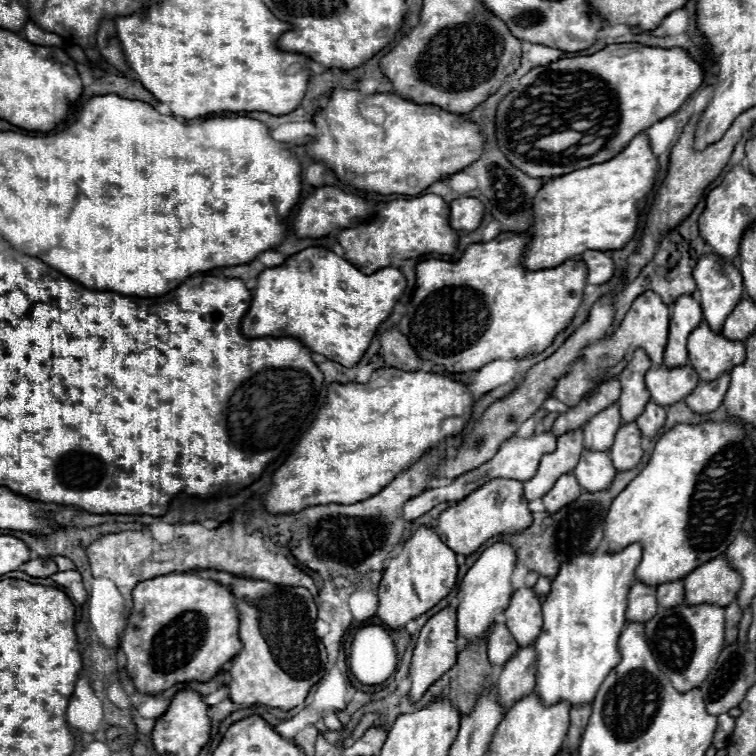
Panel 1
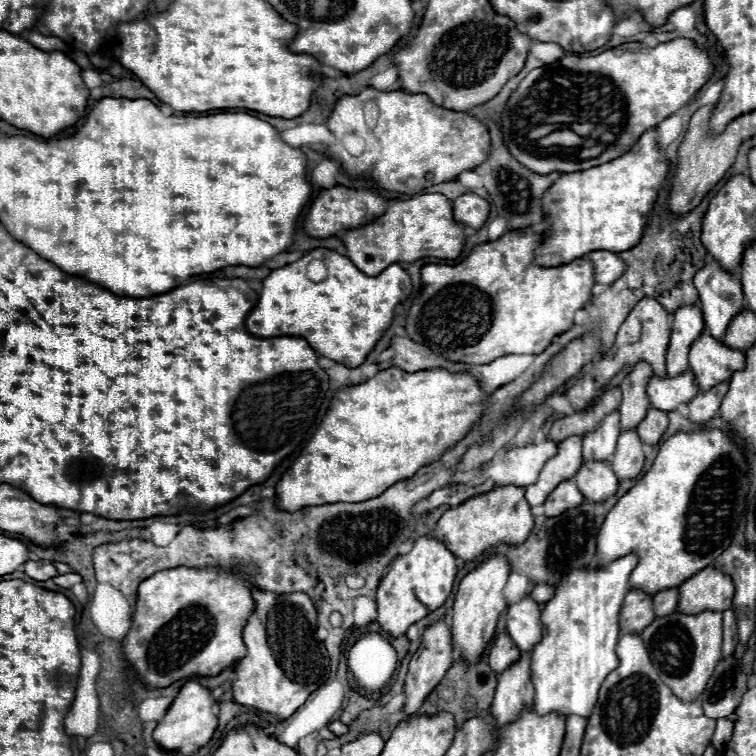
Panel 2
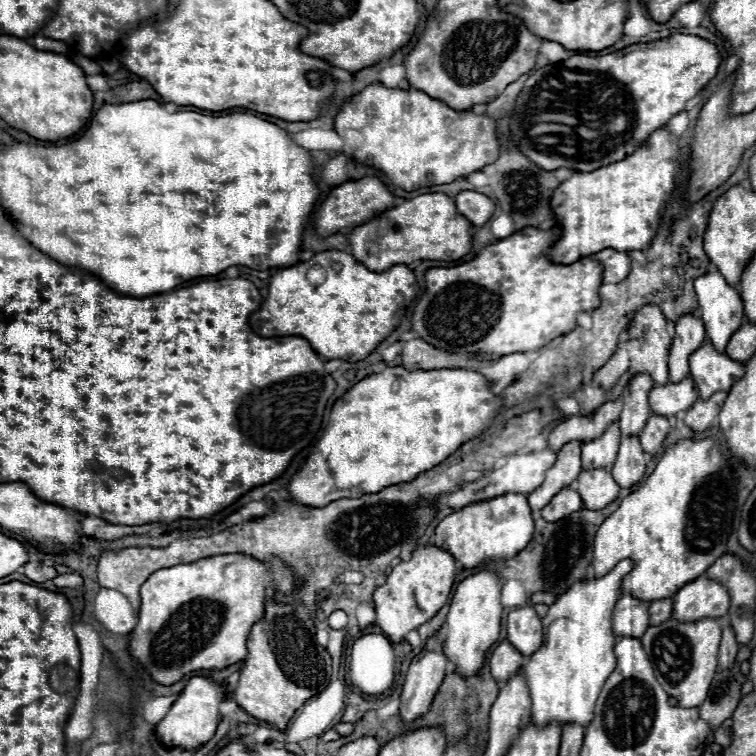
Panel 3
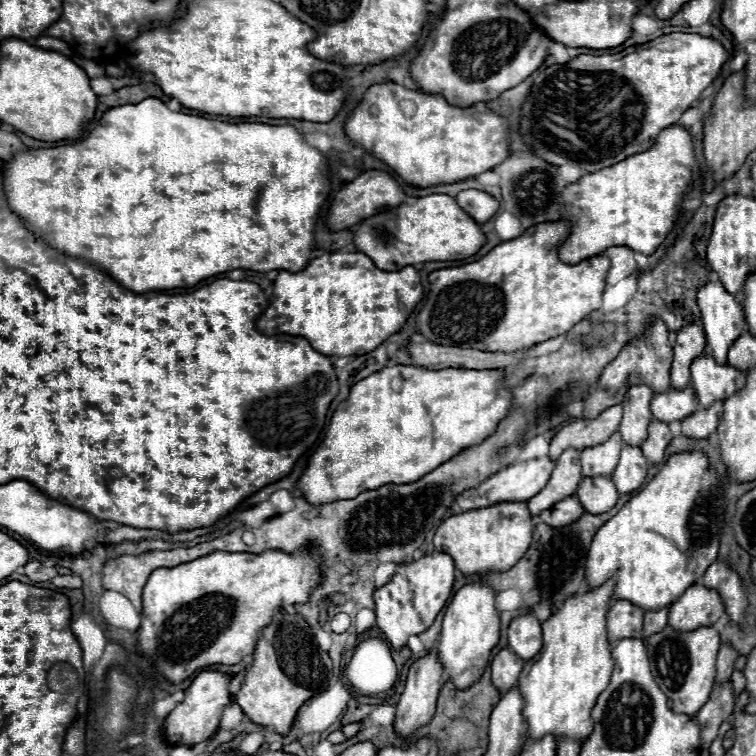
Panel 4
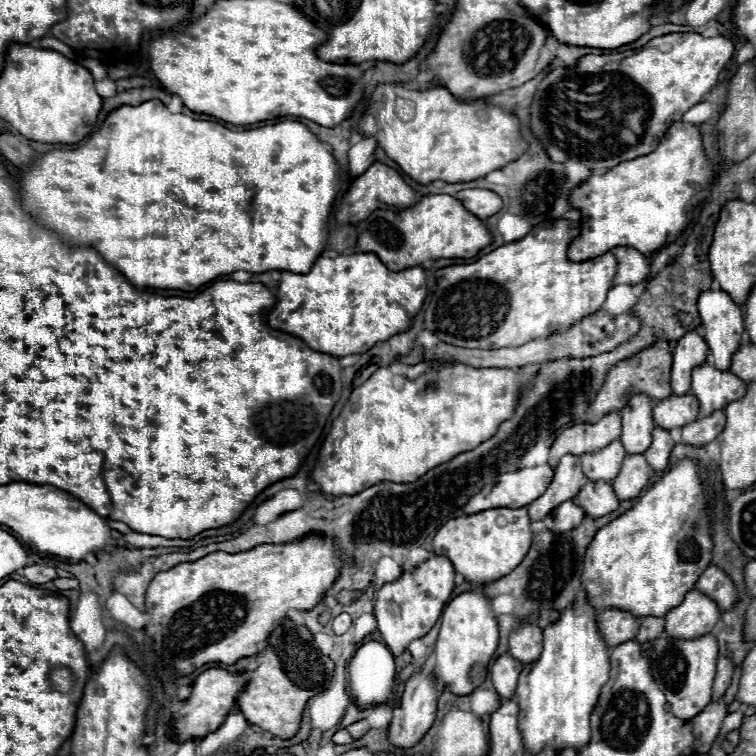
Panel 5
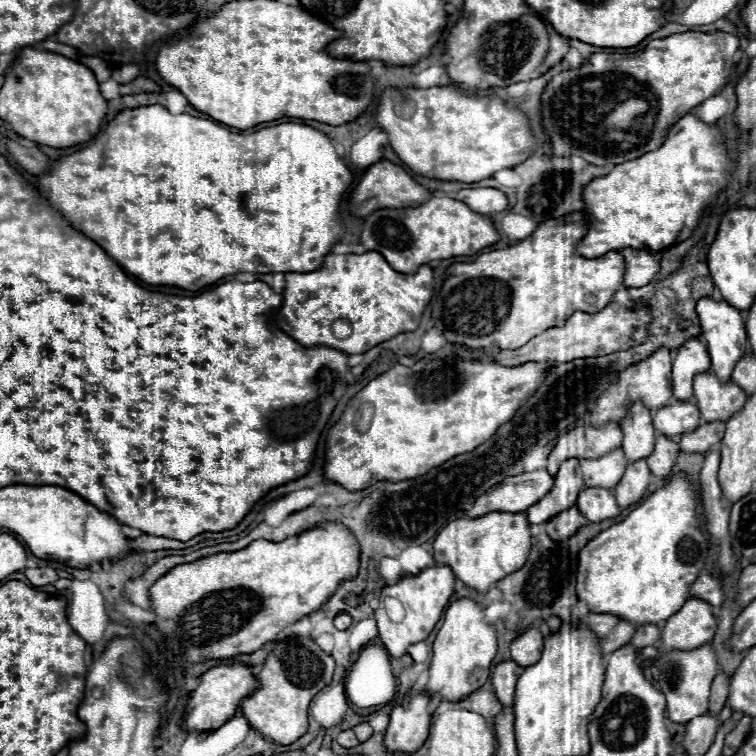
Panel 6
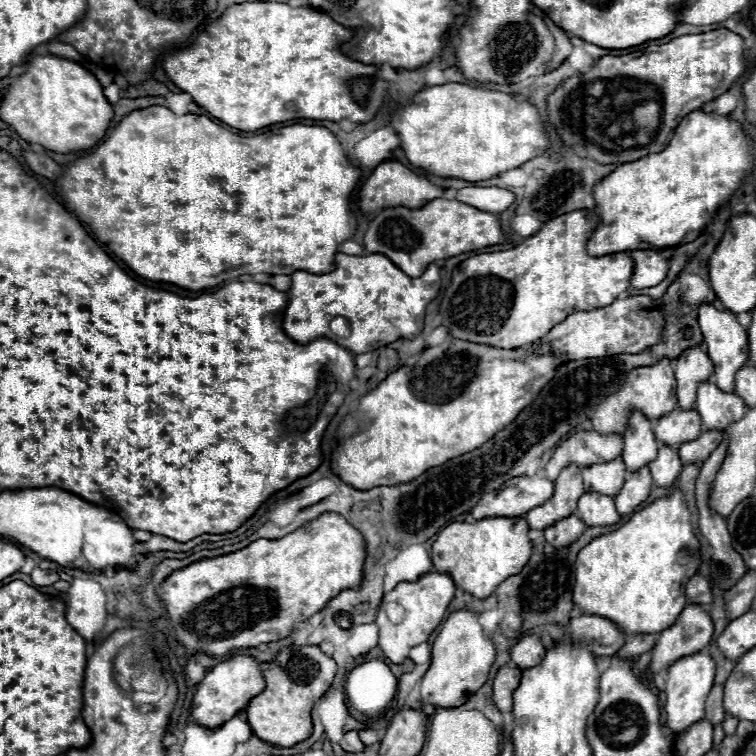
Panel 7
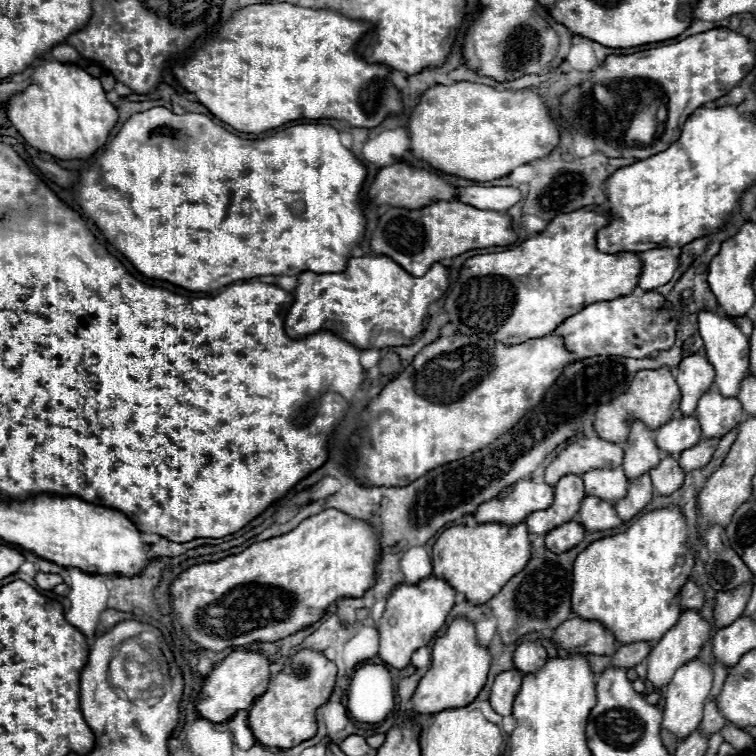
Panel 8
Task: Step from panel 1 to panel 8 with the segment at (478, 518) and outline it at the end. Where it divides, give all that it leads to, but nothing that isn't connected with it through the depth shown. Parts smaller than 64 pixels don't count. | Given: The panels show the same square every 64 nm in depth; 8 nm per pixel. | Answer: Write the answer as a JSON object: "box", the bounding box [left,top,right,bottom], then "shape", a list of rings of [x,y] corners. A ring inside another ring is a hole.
{"box":[432,524,530,606],"shape":[[[480,524],[476,528],[468,528],[468,526],[448,528],[436,540],[434,550],[432,550],[432,560],[434,560],[434,576],[436,578],[446,580],[456,592],[464,594],[470,604],[476,604],[476,606],[486,604],[492,596],[496,596],[496,592],[500,592],[500,588],[512,576],[516,576],[516,572],[522,572],[526,568],[526,564],[530,560],[530,540],[528,540],[526,524],[518,524],[512,528],[504,526],[504,524]]]}

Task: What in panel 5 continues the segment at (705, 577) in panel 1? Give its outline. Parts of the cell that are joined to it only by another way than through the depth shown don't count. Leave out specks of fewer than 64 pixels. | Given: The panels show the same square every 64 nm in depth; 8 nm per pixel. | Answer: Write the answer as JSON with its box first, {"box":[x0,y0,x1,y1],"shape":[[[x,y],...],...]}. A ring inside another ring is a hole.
{"box":[666,590,720,640],"shape":[[[692,590],[678,608],[668,612],[666,634],[672,640],[696,640],[710,634],[718,620],[720,610],[716,604]]]}

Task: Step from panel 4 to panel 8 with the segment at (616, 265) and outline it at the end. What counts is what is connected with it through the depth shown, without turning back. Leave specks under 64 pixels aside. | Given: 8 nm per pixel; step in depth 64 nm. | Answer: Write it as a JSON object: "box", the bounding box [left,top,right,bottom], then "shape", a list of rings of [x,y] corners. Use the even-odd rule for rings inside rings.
{"box":[638,248,680,288],"shape":[[[656,248],[640,252],[640,258],[644,260],[644,270],[638,288],[658,288],[664,286],[680,266],[680,248]]]}

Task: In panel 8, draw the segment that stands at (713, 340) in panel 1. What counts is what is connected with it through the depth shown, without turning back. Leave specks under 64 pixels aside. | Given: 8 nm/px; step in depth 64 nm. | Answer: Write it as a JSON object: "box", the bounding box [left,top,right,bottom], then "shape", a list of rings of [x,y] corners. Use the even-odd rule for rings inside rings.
{"box":[696,390,742,438],"shape":[[[708,390],[696,408],[696,418],[702,426],[702,438],[722,438],[728,434],[736,424],[742,422],[742,406],[736,398],[724,398],[718,394],[718,390]]]}

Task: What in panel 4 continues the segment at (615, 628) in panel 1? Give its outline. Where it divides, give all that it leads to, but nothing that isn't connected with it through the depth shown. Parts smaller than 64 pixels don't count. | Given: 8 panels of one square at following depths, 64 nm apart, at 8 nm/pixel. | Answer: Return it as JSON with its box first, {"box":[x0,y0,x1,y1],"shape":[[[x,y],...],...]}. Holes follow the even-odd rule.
{"box":[518,580,614,740],"shape":[[[608,580],[600,588],[570,596],[562,608],[542,624],[542,652],[524,664],[518,680],[526,704],[522,714],[528,722],[528,738],[540,740],[552,734],[556,740],[586,740],[590,736],[590,710],[596,704],[596,696],[608,686],[614,666],[612,648],[606,638],[606,612],[612,606],[612,584],[614,580]]]}

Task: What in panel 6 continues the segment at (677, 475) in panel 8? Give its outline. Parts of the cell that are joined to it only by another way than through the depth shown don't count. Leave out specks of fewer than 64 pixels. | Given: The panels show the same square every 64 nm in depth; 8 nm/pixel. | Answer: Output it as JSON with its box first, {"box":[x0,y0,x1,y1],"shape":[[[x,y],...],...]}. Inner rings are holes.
{"box":[646,436,678,480],"shape":[[[658,436],[656,440],[656,448],[654,448],[654,454],[646,460],[652,474],[656,478],[662,478],[662,480],[668,480],[674,472],[674,464],[676,464],[676,458],[678,458],[678,444],[664,438],[664,436]]]}

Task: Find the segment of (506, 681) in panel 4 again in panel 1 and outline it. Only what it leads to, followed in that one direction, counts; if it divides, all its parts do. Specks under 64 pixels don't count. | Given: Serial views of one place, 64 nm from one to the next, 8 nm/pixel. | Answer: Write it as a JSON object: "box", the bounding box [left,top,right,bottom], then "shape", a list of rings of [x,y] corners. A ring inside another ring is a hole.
{"box":[488,624,518,666],"shape":[[[494,624],[488,636],[488,658],[494,666],[504,666],[518,650],[516,640],[504,624]]]}

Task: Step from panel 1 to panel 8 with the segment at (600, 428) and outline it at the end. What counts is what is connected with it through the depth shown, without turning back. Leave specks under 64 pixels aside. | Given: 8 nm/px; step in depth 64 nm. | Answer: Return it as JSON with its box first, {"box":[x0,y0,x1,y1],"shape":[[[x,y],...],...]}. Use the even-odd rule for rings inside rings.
{"box":[584,468,628,504],"shape":[[[622,468],[614,470],[592,470],[584,476],[586,496],[596,496],[604,502],[616,504],[616,500],[622,500],[628,492],[628,478]]]}

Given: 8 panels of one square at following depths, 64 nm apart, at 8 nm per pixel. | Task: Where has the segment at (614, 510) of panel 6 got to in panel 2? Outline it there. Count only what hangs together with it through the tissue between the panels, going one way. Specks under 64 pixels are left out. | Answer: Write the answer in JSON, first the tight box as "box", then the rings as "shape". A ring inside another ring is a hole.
{"box":[574,462,618,504],"shape":[[[584,462],[574,476],[574,482],[584,494],[584,498],[594,504],[612,498],[618,490],[618,480],[608,462]]]}

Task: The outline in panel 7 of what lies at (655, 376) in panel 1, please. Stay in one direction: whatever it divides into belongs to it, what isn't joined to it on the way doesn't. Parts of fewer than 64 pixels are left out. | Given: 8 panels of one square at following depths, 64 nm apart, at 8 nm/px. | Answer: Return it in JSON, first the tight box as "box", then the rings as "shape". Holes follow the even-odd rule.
{"box":[654,410,702,446],"shape":[[[674,410],[668,416],[662,416],[654,426],[656,440],[664,446],[680,446],[688,440],[696,440],[700,432],[702,422],[696,410]]]}

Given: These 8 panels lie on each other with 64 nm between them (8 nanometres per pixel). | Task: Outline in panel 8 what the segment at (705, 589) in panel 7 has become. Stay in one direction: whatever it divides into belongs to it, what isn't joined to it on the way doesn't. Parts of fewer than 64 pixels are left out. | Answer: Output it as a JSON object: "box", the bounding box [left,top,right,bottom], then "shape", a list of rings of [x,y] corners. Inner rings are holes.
{"box":[680,582,704,610],"shape":[[[686,582],[680,590],[680,610],[698,610],[704,604],[704,594],[694,582]]]}

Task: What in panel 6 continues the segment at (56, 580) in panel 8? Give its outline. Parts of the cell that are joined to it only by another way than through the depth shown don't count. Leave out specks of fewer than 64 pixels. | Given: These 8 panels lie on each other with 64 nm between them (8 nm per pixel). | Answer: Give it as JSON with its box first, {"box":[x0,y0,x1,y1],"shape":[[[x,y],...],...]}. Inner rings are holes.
{"box":[24,568,58,586],"shape":[[[26,568],[24,574],[34,586],[46,586],[58,580],[58,574],[54,568]]]}

